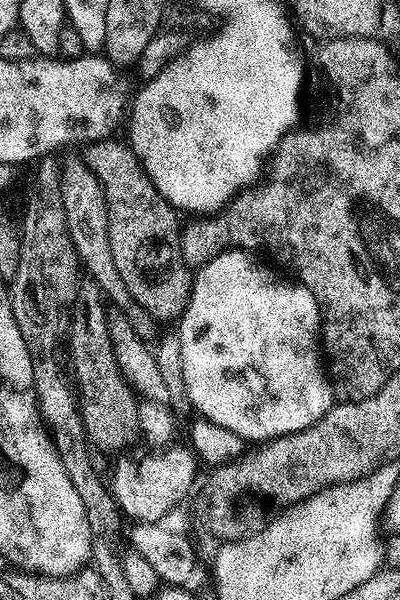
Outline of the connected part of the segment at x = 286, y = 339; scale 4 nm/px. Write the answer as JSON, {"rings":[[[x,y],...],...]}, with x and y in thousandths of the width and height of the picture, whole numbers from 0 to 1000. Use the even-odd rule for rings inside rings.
{"rings":[[[610,417],[548,420],[535,432],[495,448],[480,470],[480,495],[473,497],[465,517],[445,535],[445,555],[453,563],[455,630],[463,633],[468,670],[473,668],[493,680],[490,687],[503,695],[563,712],[570,718],[583,718],[585,723],[600,727],[603,735],[668,737],[728,720],[753,720],[793,707],[830,678],[835,662],[815,607],[803,598],[805,587],[795,578],[795,568],[805,560],[805,535],[800,512],[785,490],[775,490],[775,483],[748,470],[733,470],[728,465],[708,467],[695,455],[678,453],[665,442],[648,440],[630,427],[638,425]]]}

